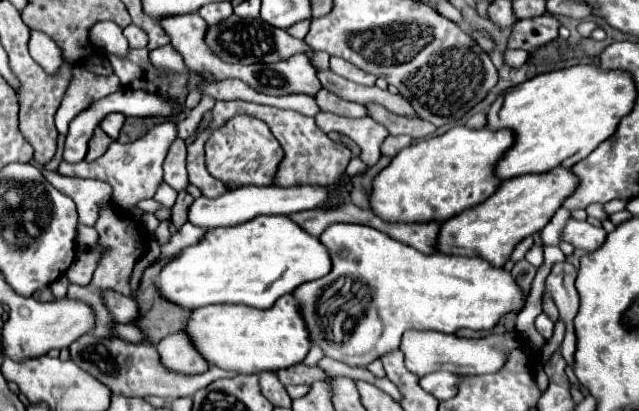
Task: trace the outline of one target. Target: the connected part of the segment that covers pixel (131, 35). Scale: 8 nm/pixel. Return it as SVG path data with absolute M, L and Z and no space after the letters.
M130 24L130 26L124 28L124 36L128 38L130 48L146 48L146 44L148 44L148 36L144 34L144 30L140 30L134 24Z

